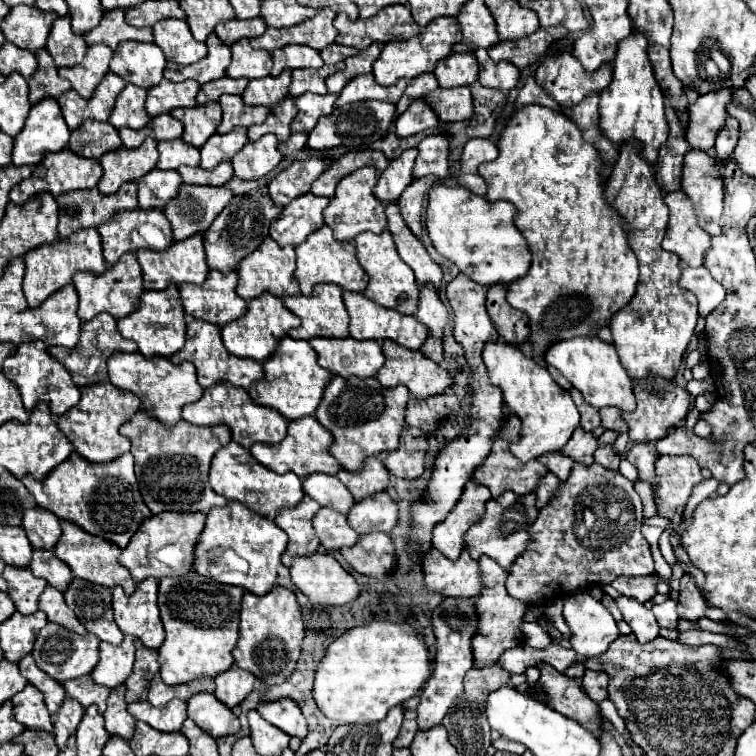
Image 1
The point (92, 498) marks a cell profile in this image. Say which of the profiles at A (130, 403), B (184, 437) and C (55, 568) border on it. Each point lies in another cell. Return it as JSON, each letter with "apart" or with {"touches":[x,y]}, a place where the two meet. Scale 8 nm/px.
{"A":{"touches":[98,463]},"B":{"touches":[144,501]},"C":"apart"}

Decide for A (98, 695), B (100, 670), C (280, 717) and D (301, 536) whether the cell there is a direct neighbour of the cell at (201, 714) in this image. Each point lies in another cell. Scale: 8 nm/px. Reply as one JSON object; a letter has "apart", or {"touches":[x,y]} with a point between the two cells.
{"A":"apart","B":"apart","C":"apart","D":"apart"}

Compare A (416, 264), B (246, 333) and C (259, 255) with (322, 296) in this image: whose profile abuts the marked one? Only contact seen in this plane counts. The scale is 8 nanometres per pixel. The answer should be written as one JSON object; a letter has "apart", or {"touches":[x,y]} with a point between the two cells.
{"A":"apart","B":{"touches":[294,315]},"C":{"touches":[291,295]}}

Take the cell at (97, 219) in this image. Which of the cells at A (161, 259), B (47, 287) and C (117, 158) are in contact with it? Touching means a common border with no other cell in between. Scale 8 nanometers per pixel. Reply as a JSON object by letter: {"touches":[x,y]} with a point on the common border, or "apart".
{"A":"apart","B":{"touches":[77,233]},"C":{"touches":[116,190]}}

